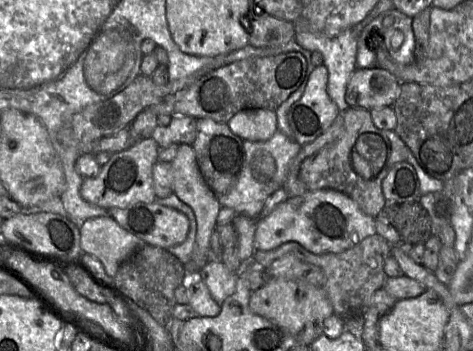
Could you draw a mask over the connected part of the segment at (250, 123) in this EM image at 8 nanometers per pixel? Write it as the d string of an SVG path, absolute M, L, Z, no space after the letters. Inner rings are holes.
M246 109L235 114L227 123L243 141L266 141L278 130L275 110Z

